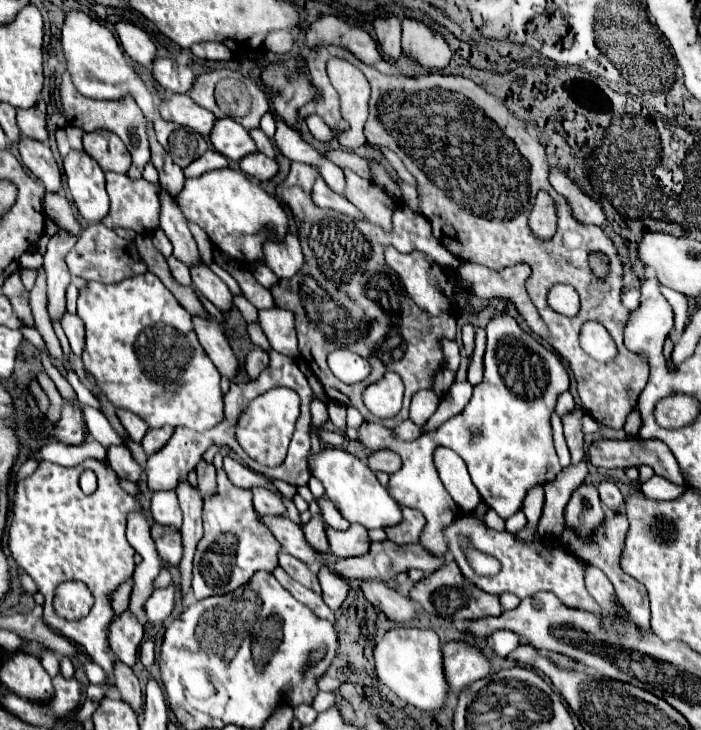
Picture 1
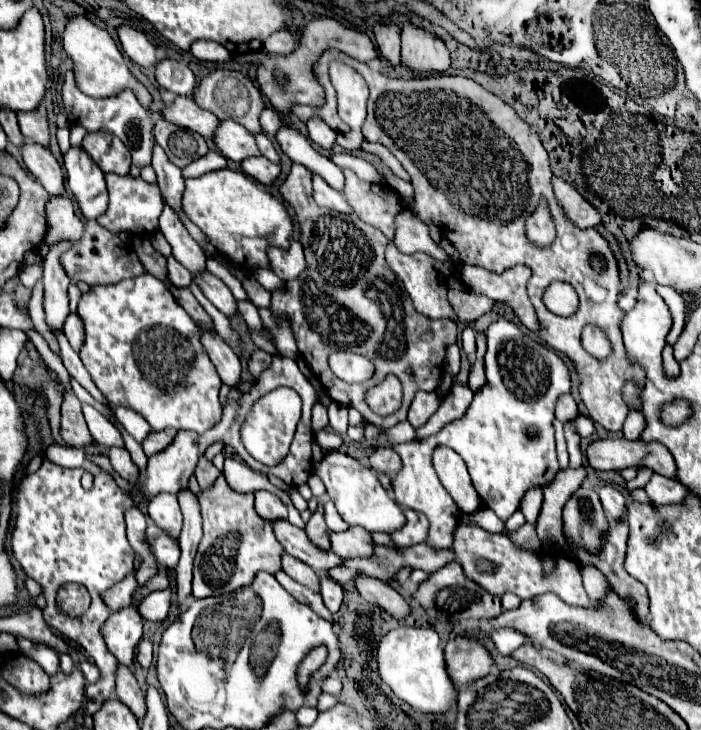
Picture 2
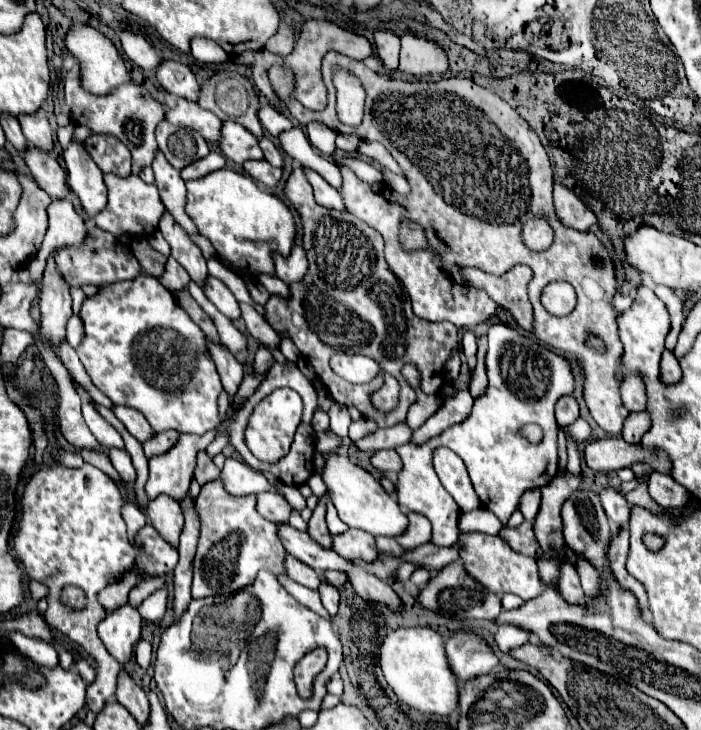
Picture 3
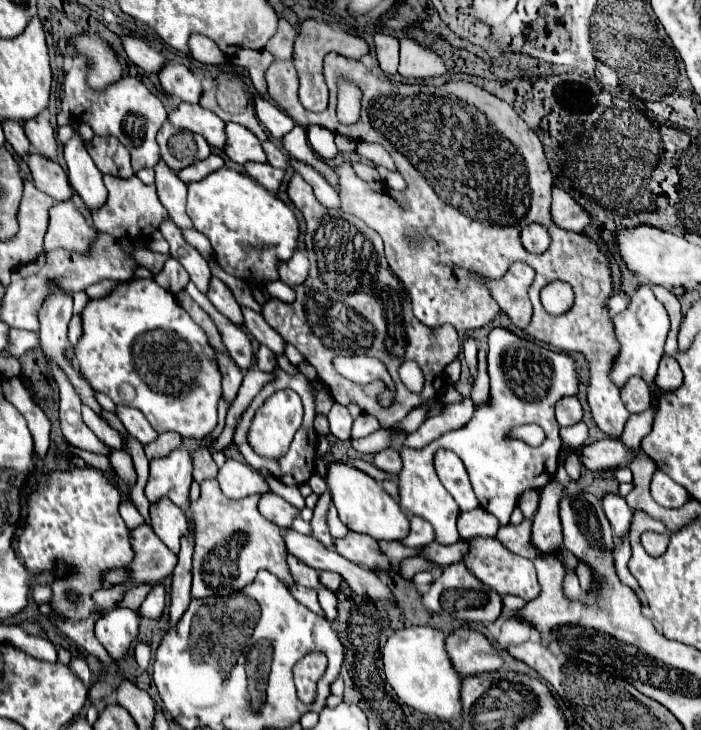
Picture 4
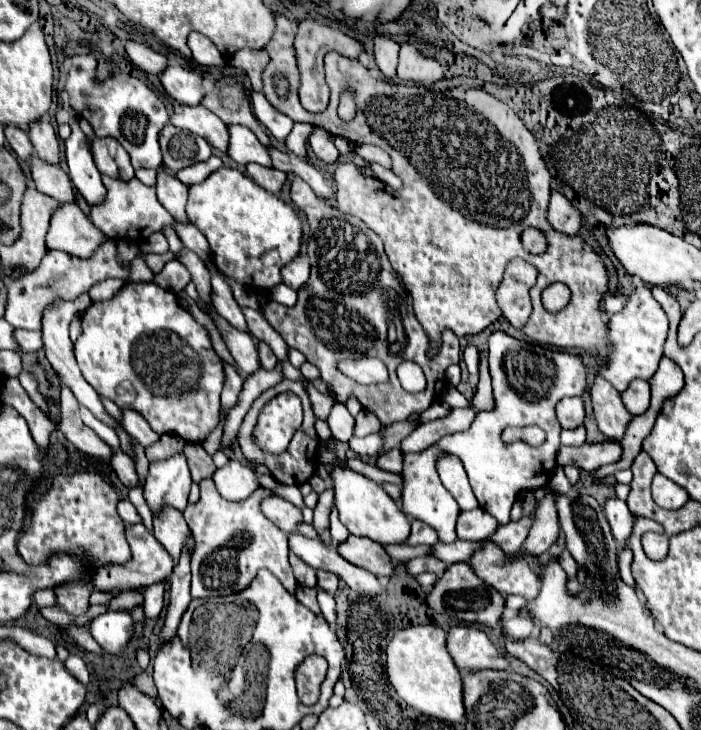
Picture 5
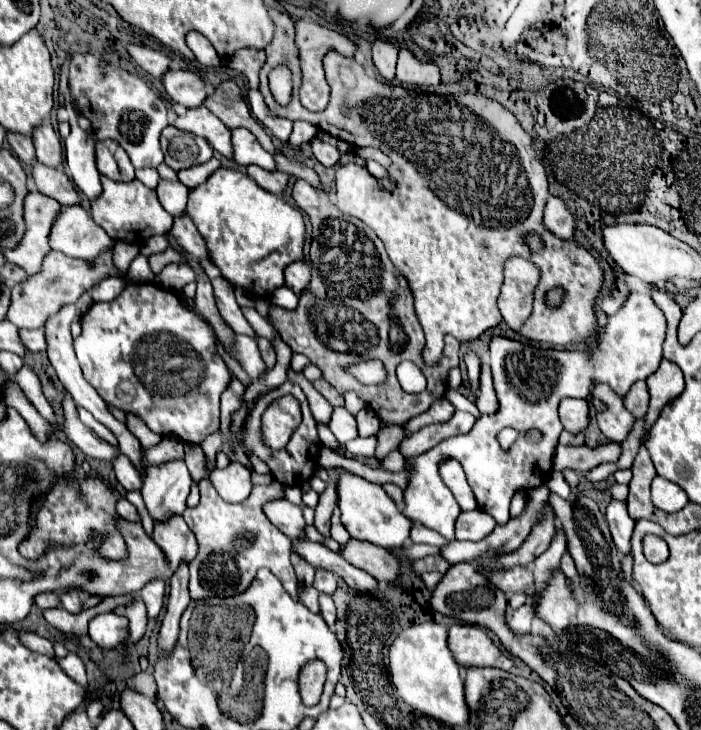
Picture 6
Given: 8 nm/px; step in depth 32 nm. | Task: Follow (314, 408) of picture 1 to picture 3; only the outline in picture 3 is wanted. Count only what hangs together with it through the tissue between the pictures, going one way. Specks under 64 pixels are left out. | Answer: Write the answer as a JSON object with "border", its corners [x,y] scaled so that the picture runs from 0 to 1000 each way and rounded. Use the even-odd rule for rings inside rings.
{"border":[[[454,558],[448,564],[445,585],[451,593],[465,590],[469,586],[468,567]]]}

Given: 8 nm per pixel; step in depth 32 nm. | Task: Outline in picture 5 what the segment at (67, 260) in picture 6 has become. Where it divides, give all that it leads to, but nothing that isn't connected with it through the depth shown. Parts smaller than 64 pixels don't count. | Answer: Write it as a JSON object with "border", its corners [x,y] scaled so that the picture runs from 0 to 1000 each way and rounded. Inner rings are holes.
{"border":[[[157,329],[131,356],[114,356],[108,351],[91,351],[91,345],[71,342],[57,367],[46,375],[37,375],[34,381],[23,384],[11,395],[11,419],[9,419],[9,438],[20,449],[37,449],[37,452],[57,452],[60,449],[60,433],[63,425],[71,422],[77,414],[100,411],[106,414],[117,400],[126,400],[128,392],[151,384],[151,381],[174,381],[183,384],[183,364],[171,364],[165,359],[165,337]]]}

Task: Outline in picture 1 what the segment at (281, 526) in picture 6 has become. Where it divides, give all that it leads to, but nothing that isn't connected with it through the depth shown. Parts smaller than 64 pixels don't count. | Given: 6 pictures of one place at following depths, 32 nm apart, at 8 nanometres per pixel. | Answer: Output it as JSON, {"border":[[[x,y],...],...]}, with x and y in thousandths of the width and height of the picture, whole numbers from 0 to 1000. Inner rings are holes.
{"border":[[[362,668],[362,696],[368,704],[374,707],[405,707],[408,704],[408,693],[402,688],[402,682],[379,668]]]}

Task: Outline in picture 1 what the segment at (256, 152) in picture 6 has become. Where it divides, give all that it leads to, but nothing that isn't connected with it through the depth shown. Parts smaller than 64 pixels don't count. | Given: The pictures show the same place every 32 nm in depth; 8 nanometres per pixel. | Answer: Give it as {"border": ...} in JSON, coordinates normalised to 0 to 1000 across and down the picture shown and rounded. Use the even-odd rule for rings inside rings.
{"border":[[[325,162],[308,164],[300,192],[314,211],[320,211],[322,216],[337,219],[337,222],[354,211],[368,208],[357,181],[351,175],[342,175],[342,170],[337,170],[334,164],[325,164]]]}

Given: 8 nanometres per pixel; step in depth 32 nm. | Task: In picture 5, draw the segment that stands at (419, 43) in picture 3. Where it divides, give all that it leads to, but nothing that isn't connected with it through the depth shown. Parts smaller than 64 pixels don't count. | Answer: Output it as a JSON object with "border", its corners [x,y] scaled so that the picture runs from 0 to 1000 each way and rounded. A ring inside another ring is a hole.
{"border":[[[573,60],[571,85],[568,85],[568,107],[576,112],[593,115],[619,115],[631,107],[631,90],[619,79],[602,77],[588,60]]]}

